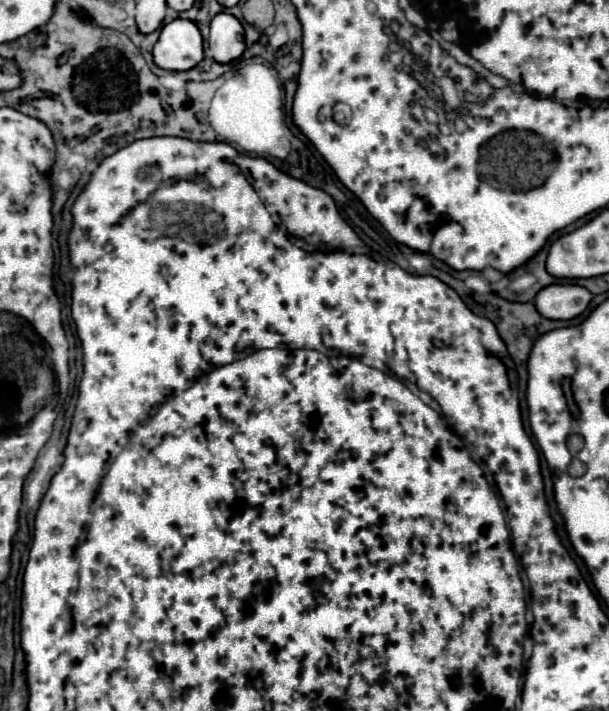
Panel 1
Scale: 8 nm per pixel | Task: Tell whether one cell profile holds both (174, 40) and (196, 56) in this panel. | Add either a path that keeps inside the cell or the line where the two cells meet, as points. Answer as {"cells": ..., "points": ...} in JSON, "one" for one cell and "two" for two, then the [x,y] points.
{"cells":"one","points":[[186,46]]}

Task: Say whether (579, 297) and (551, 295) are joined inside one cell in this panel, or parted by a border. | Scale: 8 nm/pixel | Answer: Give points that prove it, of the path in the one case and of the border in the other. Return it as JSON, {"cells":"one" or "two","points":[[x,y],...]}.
{"cells":"one","points":[[565,296]]}

